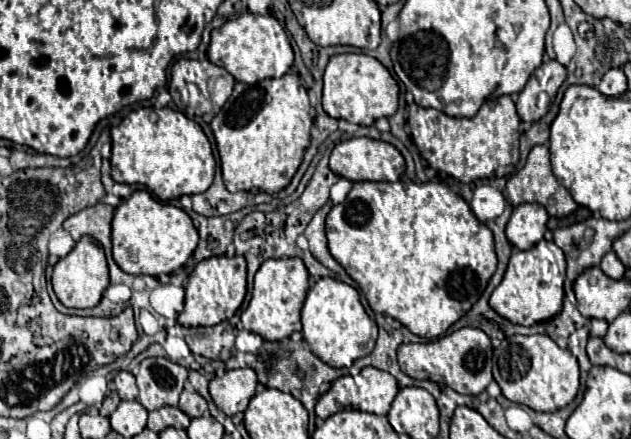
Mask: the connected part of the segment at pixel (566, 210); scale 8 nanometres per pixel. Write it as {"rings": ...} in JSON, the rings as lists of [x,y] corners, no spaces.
{"rings":[[[545,144],[541,146],[535,146],[531,148],[529,152],[529,158],[527,158],[527,164],[517,170],[509,180],[507,180],[507,198],[513,206],[521,206],[525,202],[537,202],[541,206],[547,208],[549,216],[555,216],[555,218],[563,218],[563,216],[569,216],[577,204],[573,202],[571,194],[557,182],[557,178],[551,174],[551,164],[549,164],[549,148]]]}

